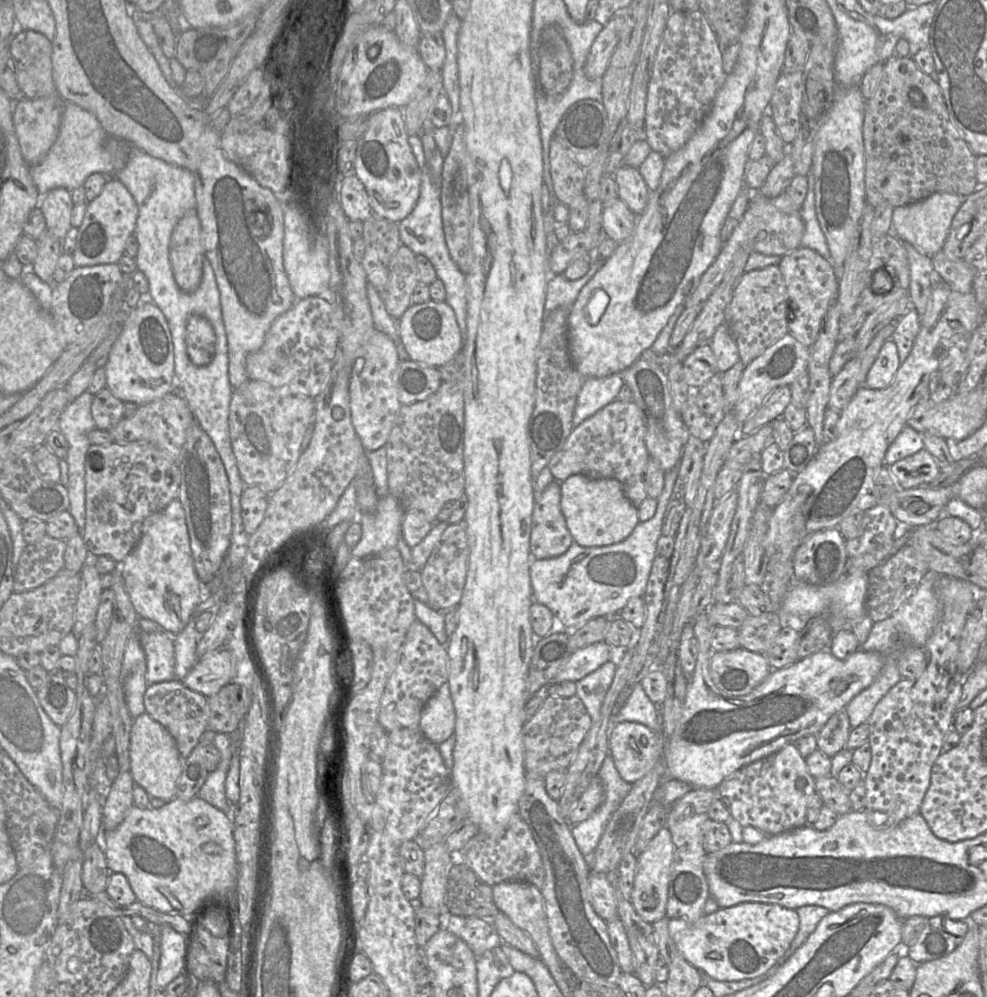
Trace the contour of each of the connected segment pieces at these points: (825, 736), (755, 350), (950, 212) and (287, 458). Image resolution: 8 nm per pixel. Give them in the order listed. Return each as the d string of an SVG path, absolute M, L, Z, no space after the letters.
M845 708L829 718L817 733L817 749L831 758L845 748L852 727Z
M778 265L742 274L726 309L725 324L735 339L740 361L745 366L788 333L787 315L785 283Z
M935 192L920 201L895 207L892 213L892 232L902 242L909 243L920 253L933 256L942 250L953 216L963 201L964 197L958 194Z
M247 380L234 389L230 402L229 430L242 480L273 493L293 470L300 457L305 431L315 414L315 398L279 390L260 380Z

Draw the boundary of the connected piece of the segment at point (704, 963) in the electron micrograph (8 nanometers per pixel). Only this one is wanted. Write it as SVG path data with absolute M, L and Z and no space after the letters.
M743 902L705 914L696 923L670 918L669 934L684 958L707 978L740 981L766 973L789 949L800 926L796 909L778 904Z

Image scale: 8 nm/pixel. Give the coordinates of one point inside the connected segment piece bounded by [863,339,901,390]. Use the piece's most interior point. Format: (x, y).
(883, 369)

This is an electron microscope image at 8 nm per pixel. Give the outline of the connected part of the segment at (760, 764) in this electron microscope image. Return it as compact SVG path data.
M792 744L740 768L725 778L717 791L742 827L755 827L767 836L805 826L807 803L816 793L815 778L809 773L805 758Z

